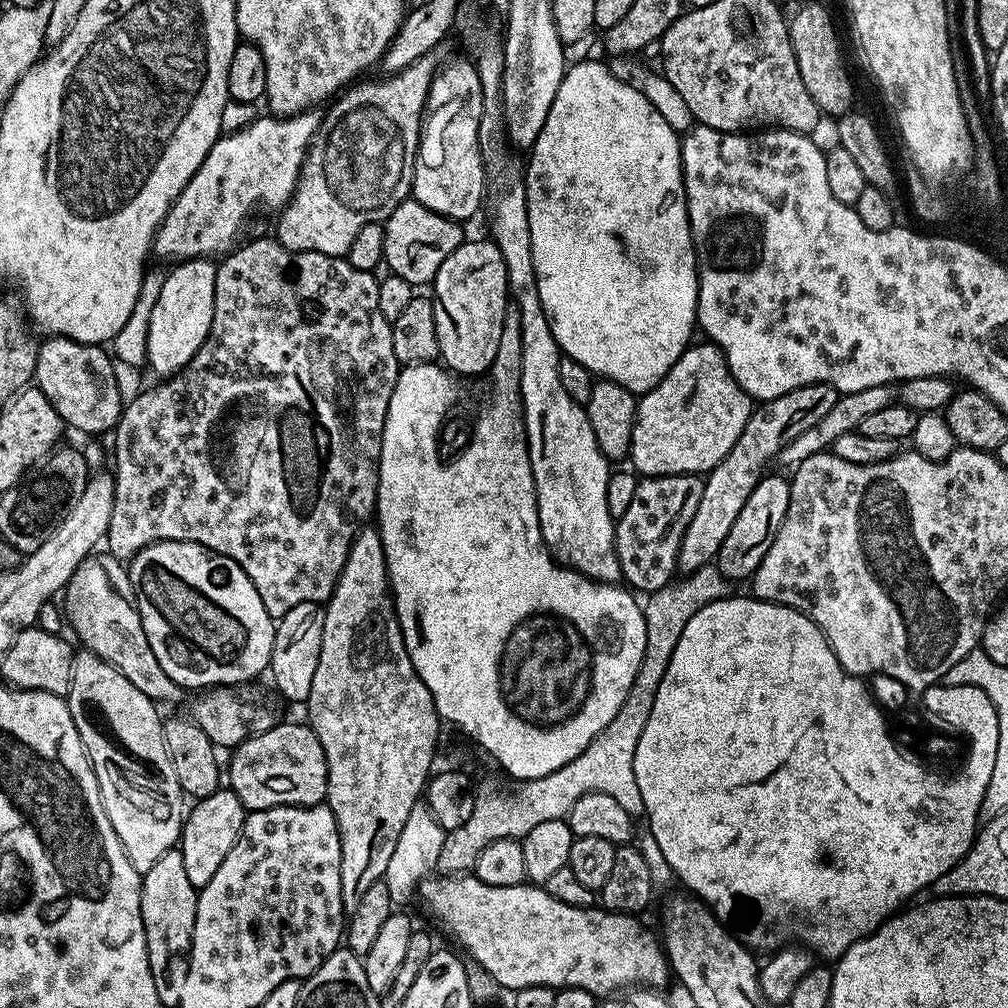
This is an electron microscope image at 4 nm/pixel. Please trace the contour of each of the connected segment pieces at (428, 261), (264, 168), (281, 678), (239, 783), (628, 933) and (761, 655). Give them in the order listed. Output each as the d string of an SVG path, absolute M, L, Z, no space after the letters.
M415 198L402 201L383 221L383 226L384 263L390 266L393 276L406 278L406 282L413 286L431 285L442 262L446 262L446 258L450 258L466 239L466 233L460 229L463 228L461 221L438 214L419 204Z
M309 110L283 118L264 114L245 128L221 135L210 154L206 154L194 178L190 178L188 185L180 191L180 197L172 204L171 210L165 214L160 229L156 231L155 255L180 256L176 258L181 261L219 257L233 251L234 245L241 239L239 236L244 228L244 219L256 207L283 209L294 194L296 183L300 181L300 167L304 164L308 145L315 140L316 133L320 130L322 116L318 113L319 111Z
M302 602L298 606L294 606L294 610L287 612L276 624L270 677L272 676L277 690L286 699L307 701L310 686L314 682L314 670L318 670L323 629L324 608L310 602Z
M307 723L280 724L249 735L236 745L231 753L232 761L226 764L226 780L230 790L244 803L248 812L298 804L309 808L325 803L328 794L328 767L322 742Z
M444 874L437 878L426 878L420 883L418 889L419 899L424 899L428 903L428 908L434 915L440 919L440 924L469 952L471 959L475 963L481 964L490 974L490 978L494 978L500 983L501 989L515 990L517 988L525 988L526 986L546 986L547 988L581 988L597 998L608 998L613 995L615 988L623 989L625 986L647 986L653 990L663 989L663 984L670 980L670 969L668 967L668 957L664 955L664 950L659 939L656 940L639 924L636 916L624 916L621 912L606 912L603 907L593 906L590 908L575 908L574 906L566 906L566 902L558 902L558 898L554 898L542 886L533 886L531 883L525 882L518 886L486 886L486 882L482 882L476 876L471 874Z
M732 594L702 606L702 610L686 622L686 630L682 630L682 638L678 638L678 646L674 646L670 666L666 666L662 686L658 686L658 698L654 698L654 710L650 710L650 722L646 722L646 730L642 730L642 738L638 738L638 750L634 750L634 778L638 778L638 790L642 790L644 816L663 857L672 868L673 877L677 881L680 879L691 895L703 900L717 920L733 920L740 924L739 931L749 949L775 950L792 941L807 946L817 957L839 958L846 949L854 946L854 942L869 936L889 916L901 911L911 896L918 895L923 888L931 889L942 874L963 860L976 840L976 820L981 819L980 803L984 788L990 786L990 774L994 774L998 754L1000 723L996 705L986 693L965 684L941 682L923 689L928 695L928 708L972 736L972 760L968 760L968 768L964 768L959 778L946 782L928 776L921 768L912 768L912 764L904 764L899 754L892 752L892 744L888 744L884 736L885 713L880 713L864 684L867 683L863 679L850 675L841 666L814 621L803 616L797 608L771 604L748 594Z

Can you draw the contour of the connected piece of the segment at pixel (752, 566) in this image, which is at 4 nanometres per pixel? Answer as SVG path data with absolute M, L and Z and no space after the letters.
M768 474L754 486L750 498L746 498L746 506L742 506L738 518L734 518L734 526L730 526L730 534L726 534L714 561L729 582L747 581L756 573L786 518L786 506L790 506L790 483L785 477L783 480L780 476Z

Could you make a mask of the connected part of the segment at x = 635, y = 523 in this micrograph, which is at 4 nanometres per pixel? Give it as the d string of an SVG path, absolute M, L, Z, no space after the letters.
M696 474L637 479L634 499L626 514L619 516L614 524L620 575L629 589L651 594L673 583L672 574L678 570L676 555L682 546L686 526L690 526L690 518L694 518L694 510L698 510L703 489L704 480Z

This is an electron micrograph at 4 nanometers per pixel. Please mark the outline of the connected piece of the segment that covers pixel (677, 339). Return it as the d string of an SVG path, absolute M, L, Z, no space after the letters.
M589 58L581 64L571 65L565 71L558 86L558 94L554 94L554 106L550 106L550 114L546 114L546 126L542 126L538 138L532 143L532 157L526 160L524 185L538 298L550 322L550 330L554 334L556 345L563 355L574 358L574 362L582 362L582 366L586 366L586 370L590 370L593 377L618 382L618 386L626 386L626 390L633 394L648 392L654 386L658 386L658 382L662 382L670 366L674 366L674 362L678 362L678 358L689 348L693 339L692 328L694 332L697 327L696 307L700 273L690 230L688 199L684 193L681 143L678 133L670 128L669 123L658 114L658 110L651 105L635 83L632 85L619 80L606 65L599 64L596 58Z

